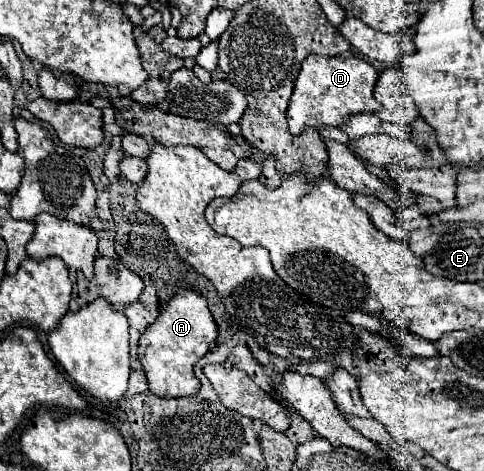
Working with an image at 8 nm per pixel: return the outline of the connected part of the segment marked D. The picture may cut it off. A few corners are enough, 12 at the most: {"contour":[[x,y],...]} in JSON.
{"contour":[[309,55],[287,109],[305,127],[375,113],[379,71],[361,57]]}

